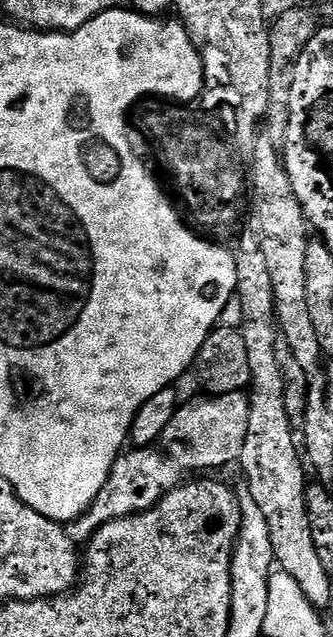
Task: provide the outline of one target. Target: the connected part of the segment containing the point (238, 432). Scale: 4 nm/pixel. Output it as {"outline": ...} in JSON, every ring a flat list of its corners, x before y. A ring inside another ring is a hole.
{"outline":[[246,392,230,393,220,397,200,396,200,401,180,404,169,419,161,438,162,452,166,453,180,470,223,469,235,465,245,447,245,435,249,435,250,396]]}

